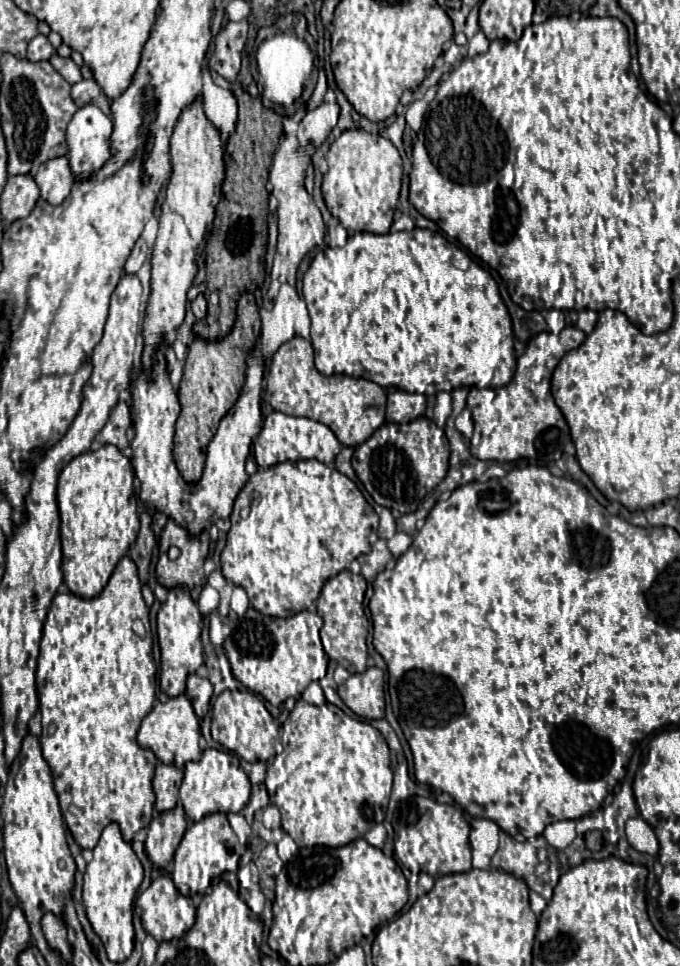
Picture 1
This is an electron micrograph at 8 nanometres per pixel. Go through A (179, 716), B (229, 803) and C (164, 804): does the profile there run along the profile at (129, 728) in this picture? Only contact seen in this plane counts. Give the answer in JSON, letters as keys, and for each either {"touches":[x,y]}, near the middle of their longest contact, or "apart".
{"A":{"touches":[137,734]},"B":"apart","C":{"touches":[152,786]}}

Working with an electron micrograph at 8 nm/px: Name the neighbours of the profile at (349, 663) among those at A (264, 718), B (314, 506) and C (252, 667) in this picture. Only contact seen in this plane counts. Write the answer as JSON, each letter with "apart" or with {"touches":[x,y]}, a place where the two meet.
{"A":"apart","B":{"touches":[325,582]},"C":{"touches":[320,636]}}

